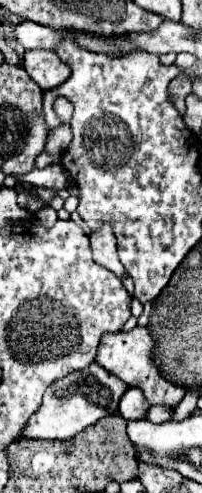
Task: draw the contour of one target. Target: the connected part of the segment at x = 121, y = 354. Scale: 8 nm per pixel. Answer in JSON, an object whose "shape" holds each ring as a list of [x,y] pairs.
{"shape":[[[135,326],[131,332],[115,332],[115,334],[103,334],[101,342],[99,342],[99,350],[95,356],[95,362],[99,366],[103,366],[109,374],[117,376],[119,380],[127,382],[129,386],[141,388],[147,402],[149,404],[165,404],[165,406],[175,406],[183,400],[185,396],[185,388],[183,386],[175,386],[171,382],[167,382],[159,370],[153,366],[151,362],[151,348],[153,348],[153,338],[149,334],[147,328]]]}

